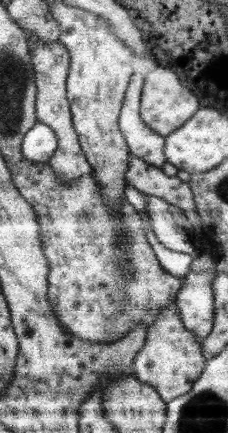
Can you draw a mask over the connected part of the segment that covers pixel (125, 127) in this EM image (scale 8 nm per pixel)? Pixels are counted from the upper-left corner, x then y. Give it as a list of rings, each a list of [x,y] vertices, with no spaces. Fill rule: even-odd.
[[[134,73],[129,80],[119,115],[119,130],[130,155],[152,166],[166,164],[163,154],[164,138],[145,126],[140,117],[140,98],[145,76]]]

